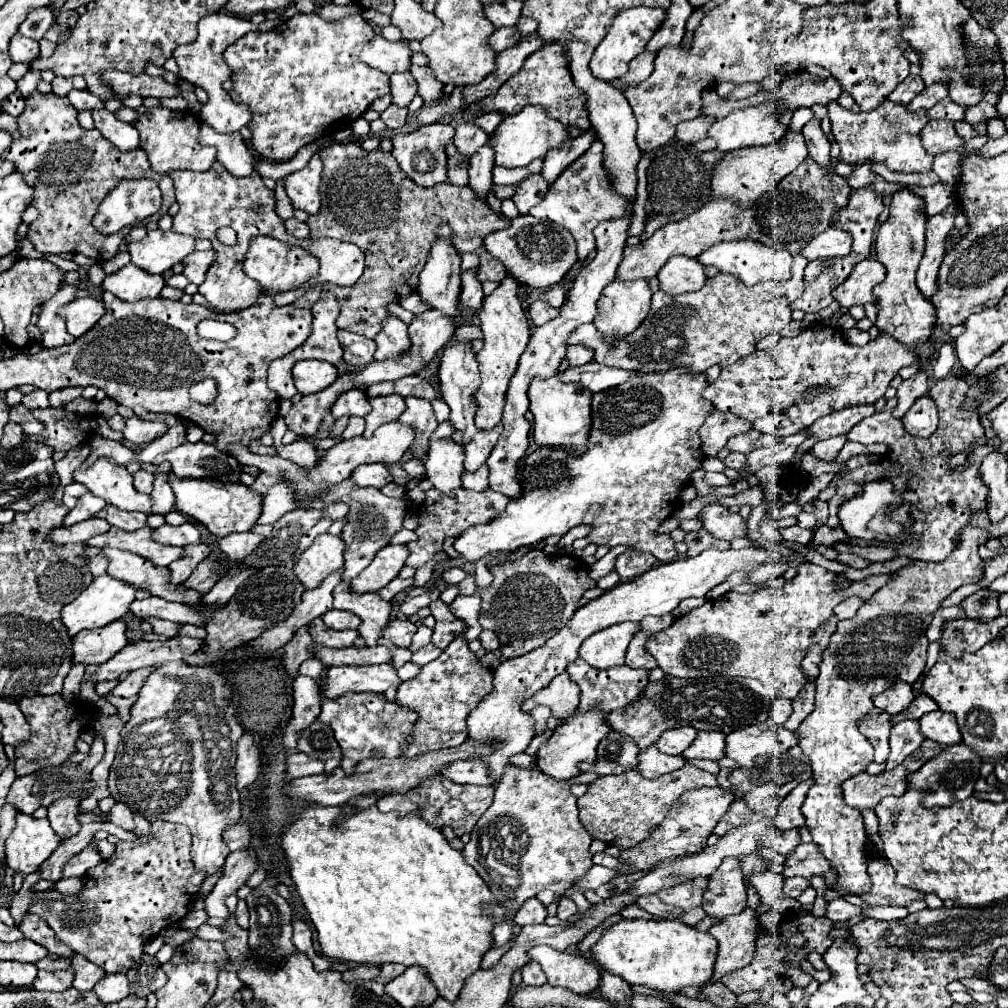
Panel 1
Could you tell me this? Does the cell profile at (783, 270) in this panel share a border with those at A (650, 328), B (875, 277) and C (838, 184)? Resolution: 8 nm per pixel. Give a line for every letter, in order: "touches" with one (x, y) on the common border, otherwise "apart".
A: touches (763, 281)
B: apart
C: touches (747, 239)

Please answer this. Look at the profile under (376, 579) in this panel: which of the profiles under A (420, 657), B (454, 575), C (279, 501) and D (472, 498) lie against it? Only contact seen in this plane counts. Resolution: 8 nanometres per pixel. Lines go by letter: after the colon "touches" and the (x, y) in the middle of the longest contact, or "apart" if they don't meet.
A: apart
B: apart
C: apart
D: touches (408, 554)

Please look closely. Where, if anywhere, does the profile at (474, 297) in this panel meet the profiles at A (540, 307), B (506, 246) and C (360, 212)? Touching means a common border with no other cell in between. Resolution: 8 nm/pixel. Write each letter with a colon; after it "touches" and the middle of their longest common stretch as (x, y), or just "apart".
A: apart
B: apart
C: touches (477, 275)

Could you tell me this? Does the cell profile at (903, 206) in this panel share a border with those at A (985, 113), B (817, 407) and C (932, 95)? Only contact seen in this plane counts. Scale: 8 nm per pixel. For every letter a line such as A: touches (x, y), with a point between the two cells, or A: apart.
A: apart
B: touches (901, 343)
C: apart

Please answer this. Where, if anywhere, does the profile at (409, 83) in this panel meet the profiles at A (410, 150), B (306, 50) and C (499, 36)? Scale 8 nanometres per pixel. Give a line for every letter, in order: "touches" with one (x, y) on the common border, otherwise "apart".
A: apart
B: touches (390, 83)
C: apart

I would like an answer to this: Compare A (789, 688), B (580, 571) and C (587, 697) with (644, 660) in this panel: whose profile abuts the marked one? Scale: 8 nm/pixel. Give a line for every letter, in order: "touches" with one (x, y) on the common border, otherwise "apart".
A: touches (650, 653)
B: apart
C: touches (637, 668)

